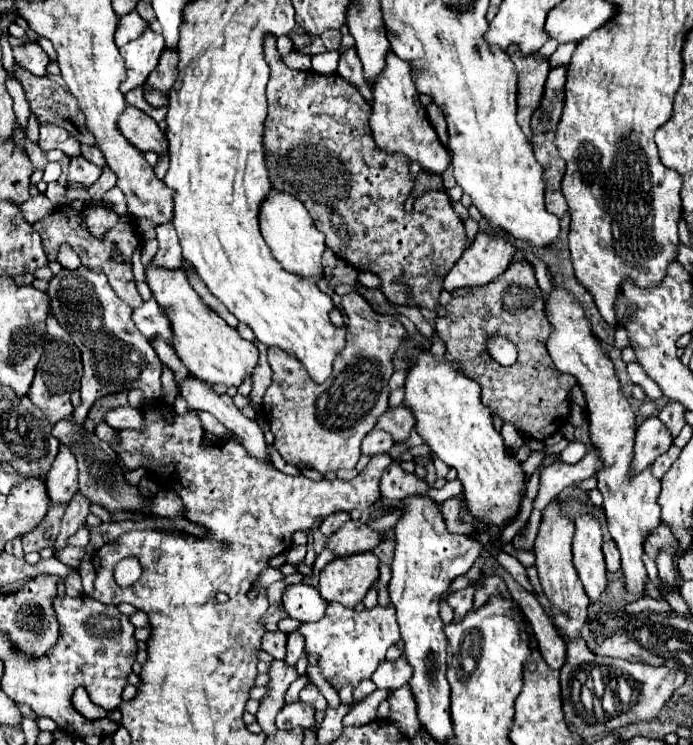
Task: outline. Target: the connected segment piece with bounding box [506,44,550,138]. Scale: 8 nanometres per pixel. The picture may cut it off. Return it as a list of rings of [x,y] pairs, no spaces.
[[[516,44],[506,52],[518,72],[518,124],[522,132],[528,138],[532,138],[530,116],[542,100],[544,82],[550,72],[550,64],[548,64],[548,58],[544,58],[540,52],[534,52],[528,56],[520,54],[520,48],[516,48]]]

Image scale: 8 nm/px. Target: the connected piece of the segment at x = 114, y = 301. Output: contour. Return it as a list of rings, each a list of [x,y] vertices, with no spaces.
[[[86,266],[76,270],[60,270],[50,280],[48,296],[52,314],[56,316],[58,324],[68,330],[82,354],[84,374],[80,380],[80,404],[72,414],[78,424],[86,420],[94,400],[118,392],[120,388],[140,388],[146,398],[160,396],[162,362],[158,360],[150,342],[144,340],[144,336],[140,336],[140,332],[134,328],[130,318],[132,308],[116,296],[104,272],[90,270]]]

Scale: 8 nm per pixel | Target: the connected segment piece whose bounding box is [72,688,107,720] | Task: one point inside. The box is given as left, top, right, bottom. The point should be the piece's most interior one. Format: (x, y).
(81, 703)

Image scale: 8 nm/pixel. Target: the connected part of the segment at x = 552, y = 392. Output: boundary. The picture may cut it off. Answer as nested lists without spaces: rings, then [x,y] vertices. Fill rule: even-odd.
[[[512,262],[506,268],[506,272],[500,274],[492,284],[476,286],[472,290],[454,290],[446,310],[448,310],[448,318],[436,320],[436,334],[446,346],[444,358],[452,362],[456,370],[464,372],[468,378],[480,384],[482,404],[486,404],[492,410],[492,414],[498,414],[504,422],[512,422],[520,432],[534,436],[536,440],[546,440],[548,436],[552,436],[564,424],[566,414],[570,414],[568,392],[572,386],[576,386],[576,380],[572,380],[572,376],[568,374],[558,372],[546,352],[550,322],[546,320],[544,314],[544,296],[534,278],[534,268],[528,262]],[[494,334],[504,334],[518,346],[518,364],[498,366],[486,354],[486,338]]]

